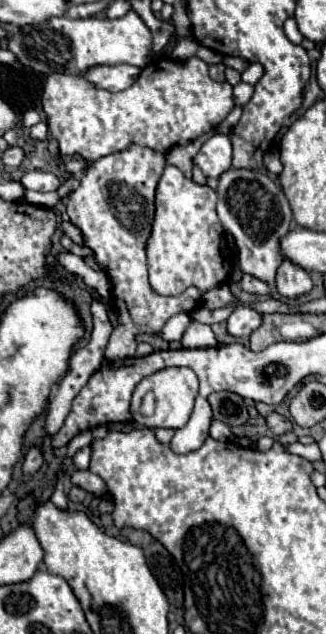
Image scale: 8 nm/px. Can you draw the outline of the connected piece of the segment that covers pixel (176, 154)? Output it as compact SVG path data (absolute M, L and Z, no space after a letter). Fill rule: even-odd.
M214 128L213 131L201 135L186 145L177 145L172 150L168 150L166 152L166 162L172 164L172 166L176 166L176 168L180 168L184 172L184 176L188 180L192 180L193 159L202 147L202 144L215 133L216 129Z

